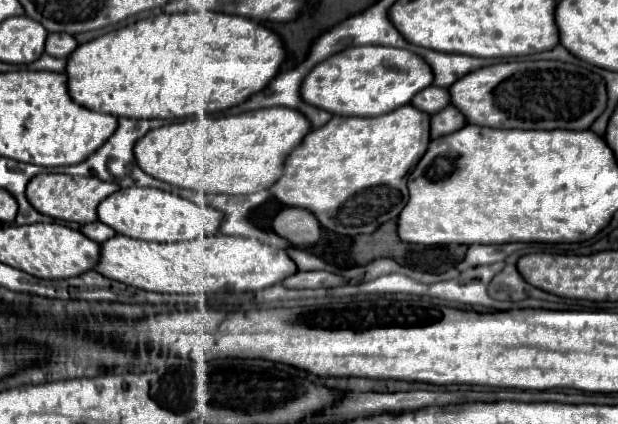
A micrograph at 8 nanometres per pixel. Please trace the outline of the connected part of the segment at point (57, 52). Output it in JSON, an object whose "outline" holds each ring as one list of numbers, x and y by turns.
{"outline":[[49,34,45,42,45,54,55,58,67,58,77,48,77,42,71,34]]}

